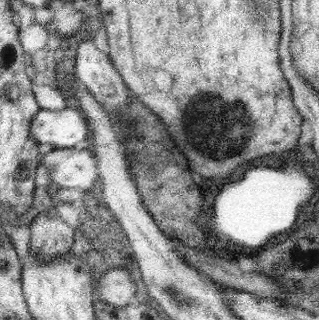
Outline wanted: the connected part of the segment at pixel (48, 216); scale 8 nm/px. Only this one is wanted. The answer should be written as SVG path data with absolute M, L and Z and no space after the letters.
M54 207L36 215L28 231L28 249L38 261L65 256L73 242L73 229L60 219Z

